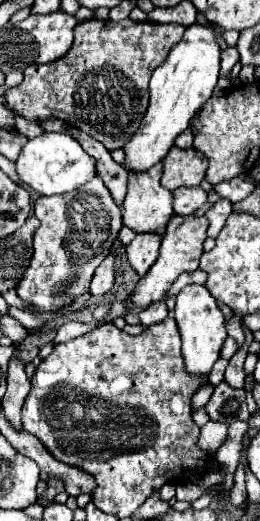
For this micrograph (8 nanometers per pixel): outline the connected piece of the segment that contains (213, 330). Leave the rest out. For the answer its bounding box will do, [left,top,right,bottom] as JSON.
[176,285,228,385]

